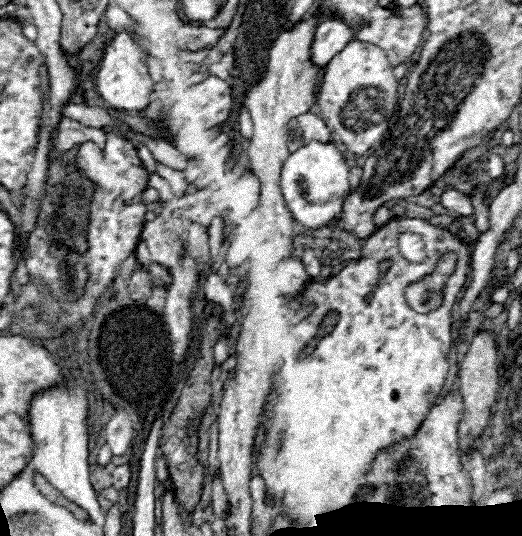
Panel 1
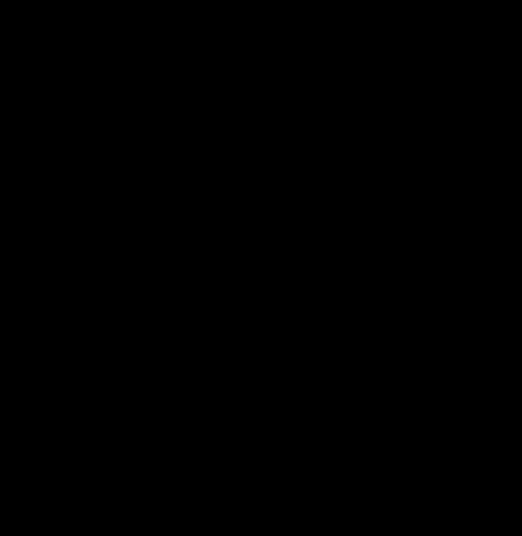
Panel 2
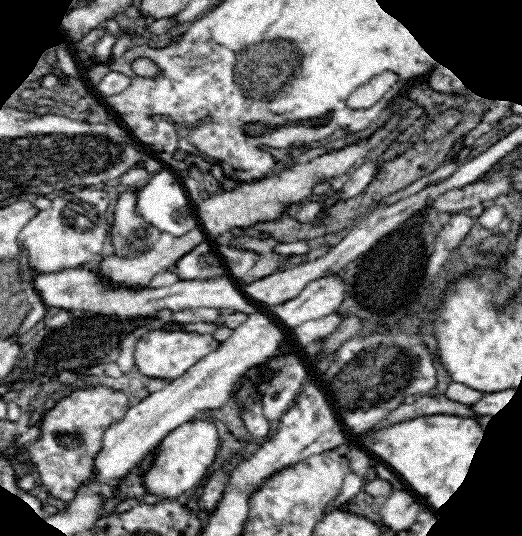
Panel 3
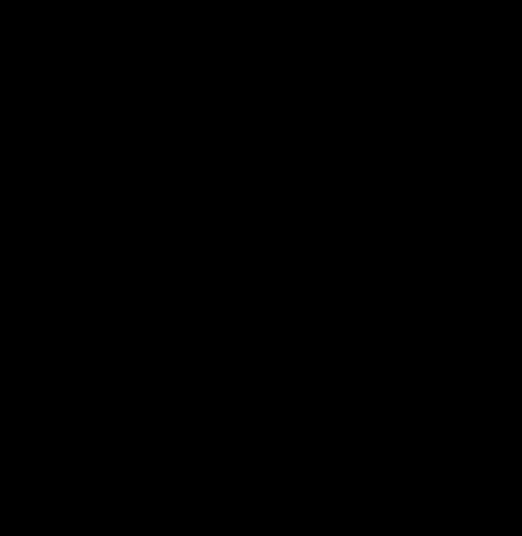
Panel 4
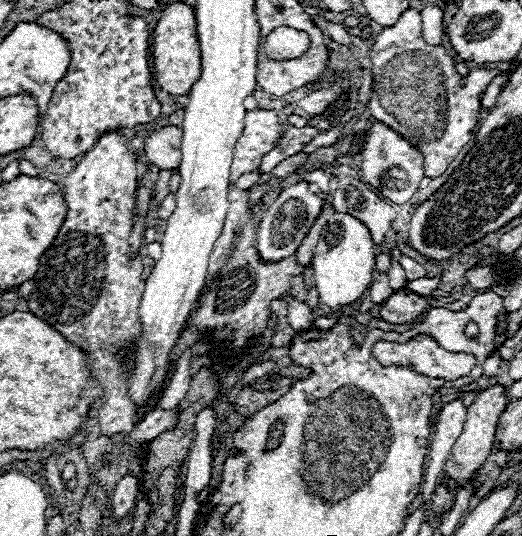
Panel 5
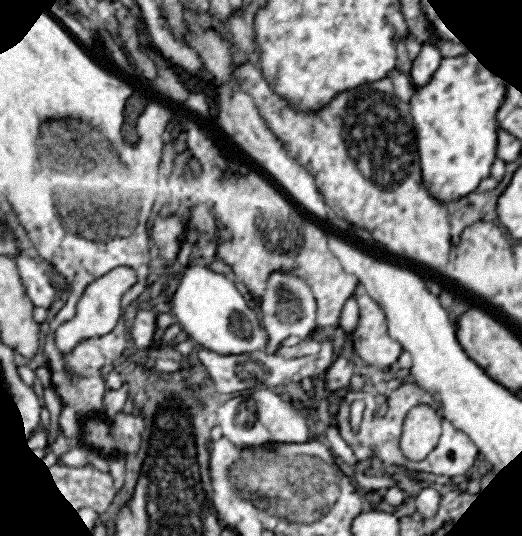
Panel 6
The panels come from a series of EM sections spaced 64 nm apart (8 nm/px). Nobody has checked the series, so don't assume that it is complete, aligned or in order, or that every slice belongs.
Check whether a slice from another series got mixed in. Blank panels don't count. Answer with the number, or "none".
none

